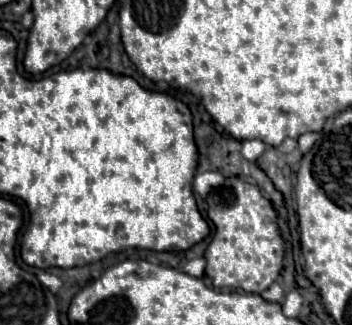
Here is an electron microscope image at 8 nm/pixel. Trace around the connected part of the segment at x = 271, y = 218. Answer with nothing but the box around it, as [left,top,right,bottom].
[204,177,284,295]

